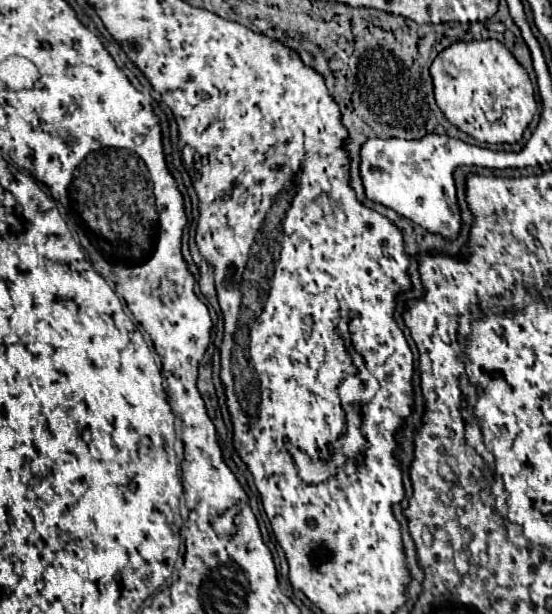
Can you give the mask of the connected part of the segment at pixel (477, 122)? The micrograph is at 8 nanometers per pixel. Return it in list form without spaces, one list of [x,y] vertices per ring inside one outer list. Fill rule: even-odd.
[[[498,40],[456,42],[432,62],[436,104],[444,116],[464,134],[486,144],[516,144],[536,114],[534,88],[528,72],[518,64],[510,50]],[[484,110],[500,110],[496,122],[484,118]]]

